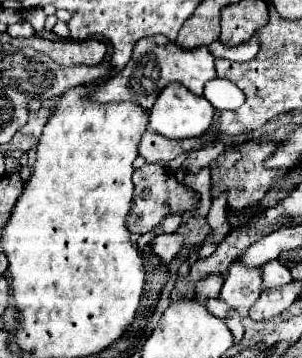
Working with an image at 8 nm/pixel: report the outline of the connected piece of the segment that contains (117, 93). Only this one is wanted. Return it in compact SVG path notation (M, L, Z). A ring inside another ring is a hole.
M153 35L153 37L143 37L141 41L135 43L133 55L123 71L113 75L107 83L103 83L95 93L93 101L133 101L139 103L143 109L151 109L157 95L165 85L171 81L181 81L189 91L195 95L203 93L203 87L207 81L215 79L215 63L209 47L201 49L181 49L177 43L171 43L165 35Z

